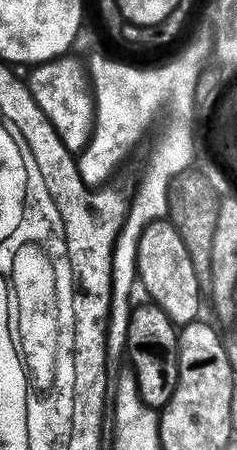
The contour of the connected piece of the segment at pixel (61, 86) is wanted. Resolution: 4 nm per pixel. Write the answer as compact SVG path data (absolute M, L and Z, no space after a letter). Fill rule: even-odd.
M62 57L52 63L43 63L32 68L33 76L27 79L35 101L43 113L53 122L53 128L59 133L63 145L74 153L84 152L94 136L95 92L87 74L86 64L74 57Z

